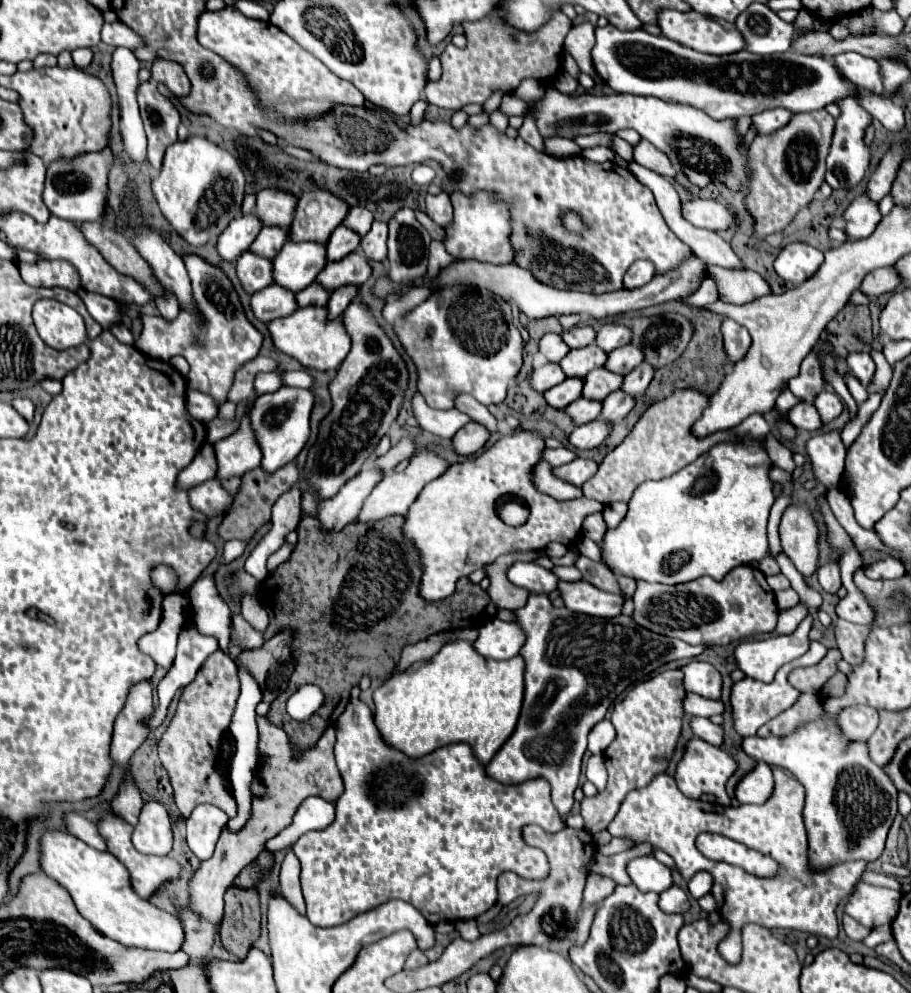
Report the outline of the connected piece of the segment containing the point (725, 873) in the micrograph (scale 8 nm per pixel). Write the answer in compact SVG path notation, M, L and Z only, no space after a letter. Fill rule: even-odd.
M774 768L774 790L772 796L756 806L756 804L740 804L740 806L720 806L714 802L702 802L702 800L692 800L682 796L682 792L678 792L674 778L668 774L656 774L648 786L640 788L640 790L632 790L618 814L614 816L614 820L608 826L608 832L612 836L628 836L636 842L650 842L652 846L664 850L666 854L670 854L674 858L674 864L678 868L678 872L682 874L684 880L690 880L694 874L698 872L708 872L714 878L712 890L710 894L716 900L718 912L720 916L730 924L730 932L726 934L726 938L718 944L718 952L728 960L728 962L738 962L742 955L742 928L746 924L760 924L766 928L790 928L790 930L800 930L810 935L834 939L838 935L838 921L836 916L836 906L852 892L852 888L856 886L856 882L860 880L866 862L858 860L858 862L846 862L842 866L834 866L826 872L818 872L812 876L810 882L810 874L808 874L808 844L806 844L806 830L804 830L804 822L802 822L802 808L804 808L804 788L802 784L790 776L786 770L782 768ZM702 832L714 832L714 834L722 834L730 840L736 840L752 850L758 850L766 856L772 856L774 860L778 860L778 864L782 864L782 874L778 878L758 878L752 876L748 872L744 872L742 868L724 864L724 862L714 862L708 860L706 856L702 856L702 852L696 848L696 836Z

